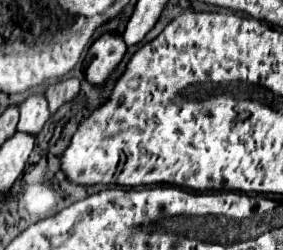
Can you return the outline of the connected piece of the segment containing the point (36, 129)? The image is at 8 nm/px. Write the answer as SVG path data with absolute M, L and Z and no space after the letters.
M32 95L20 105L20 121L18 131L28 135L38 135L42 131L42 125L48 121L48 103L44 95Z

